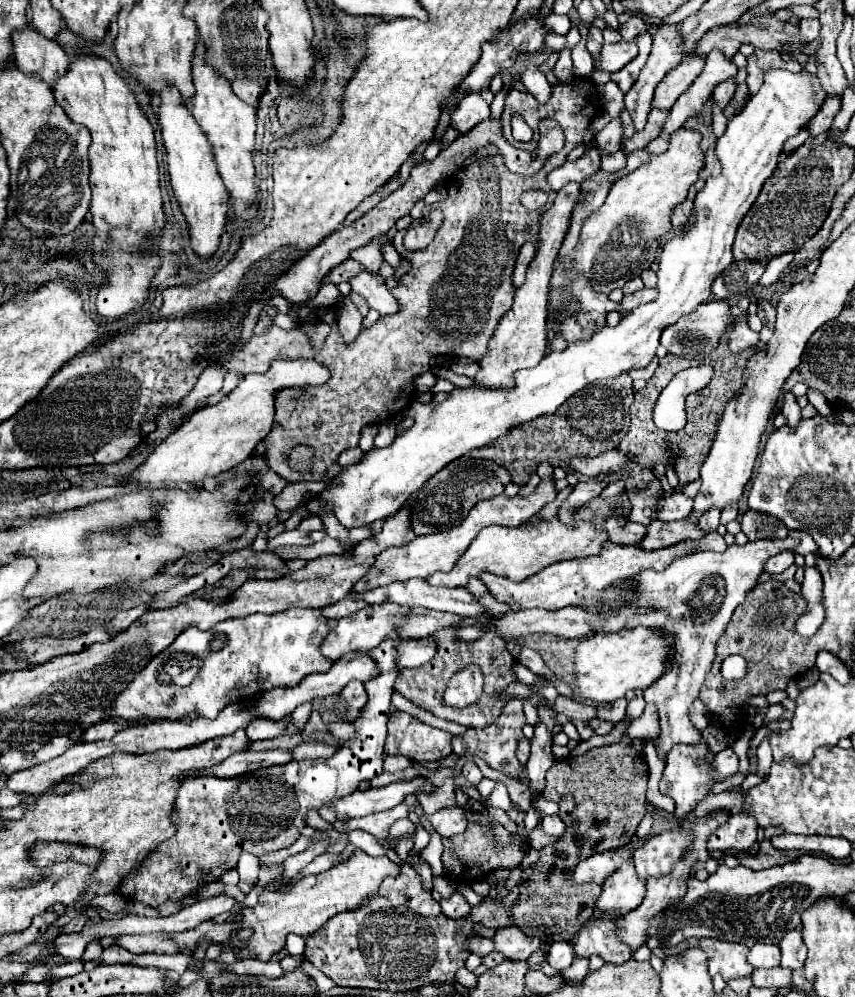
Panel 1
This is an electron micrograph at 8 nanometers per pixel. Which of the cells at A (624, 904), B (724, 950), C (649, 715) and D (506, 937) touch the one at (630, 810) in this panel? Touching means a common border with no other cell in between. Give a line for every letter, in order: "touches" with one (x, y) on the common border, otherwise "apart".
A: touches (597, 899)
B: apart
C: touches (634, 737)
D: touches (530, 935)

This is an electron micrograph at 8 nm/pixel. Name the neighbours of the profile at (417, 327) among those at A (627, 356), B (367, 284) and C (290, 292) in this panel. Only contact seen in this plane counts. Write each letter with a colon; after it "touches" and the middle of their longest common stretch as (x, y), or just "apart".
A: touches (408, 406)
B: touches (397, 302)
C: touches (501, 160)

